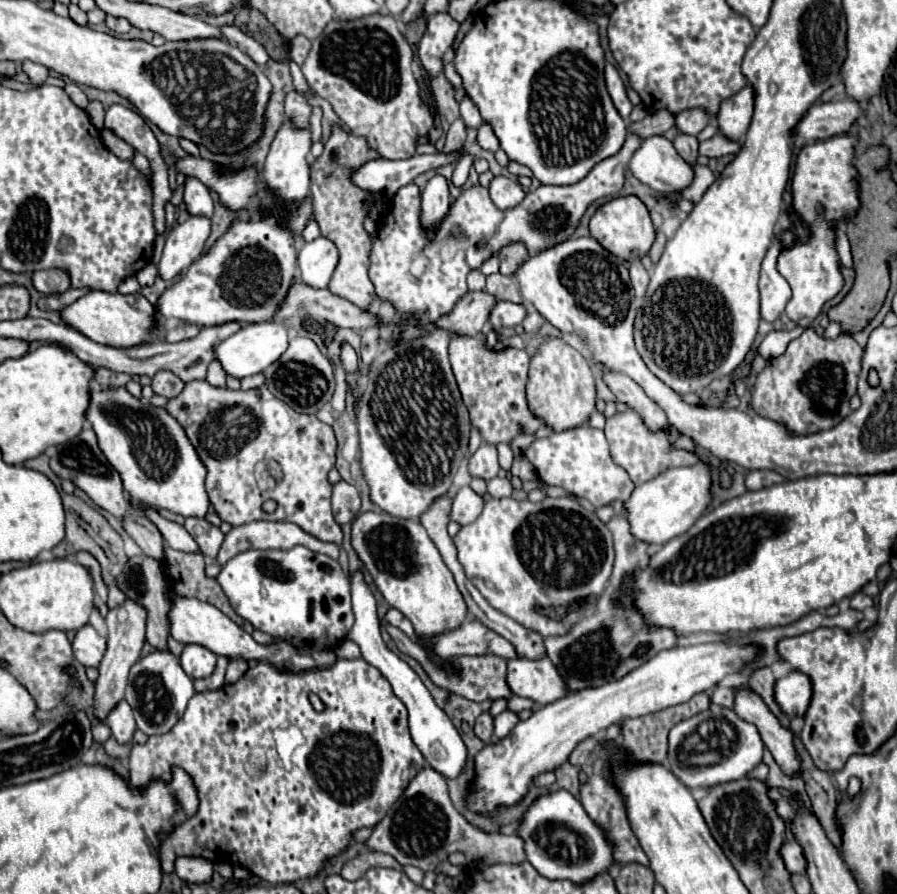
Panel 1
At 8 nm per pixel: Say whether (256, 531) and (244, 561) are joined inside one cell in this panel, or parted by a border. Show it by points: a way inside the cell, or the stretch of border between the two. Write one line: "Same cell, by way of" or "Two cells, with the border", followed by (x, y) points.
Two cells, with the border (220, 565), (226, 564), (239, 552), (244, 552), (245, 550), (290, 550), (295, 546), (302, 545), (313, 552), (325, 554), (325, 556), (331, 558)

